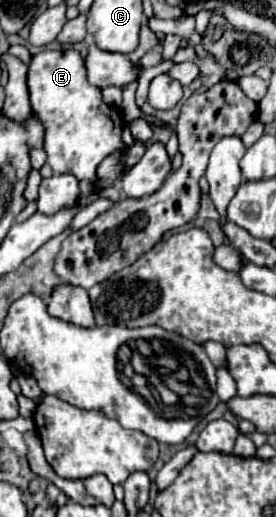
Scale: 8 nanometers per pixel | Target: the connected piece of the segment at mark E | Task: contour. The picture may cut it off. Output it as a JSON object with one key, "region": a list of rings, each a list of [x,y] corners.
{"region":[[[75,49],[41,51],[29,63],[27,75],[31,109],[45,125],[45,153],[53,173],[71,173],[79,181],[99,181],[97,165],[115,151],[121,151],[121,163],[127,159],[121,131],[125,119],[121,111],[111,109],[101,99],[101,89],[87,81],[83,57]]]}

